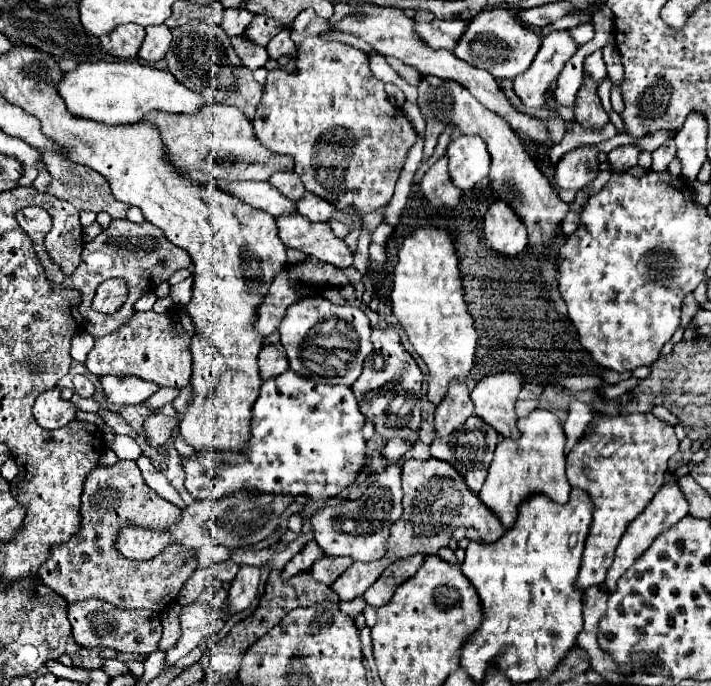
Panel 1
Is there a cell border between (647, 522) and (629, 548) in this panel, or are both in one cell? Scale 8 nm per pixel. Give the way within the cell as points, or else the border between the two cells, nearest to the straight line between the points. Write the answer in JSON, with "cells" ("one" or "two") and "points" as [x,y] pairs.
{"cells":"one","points":[[640,538]]}

